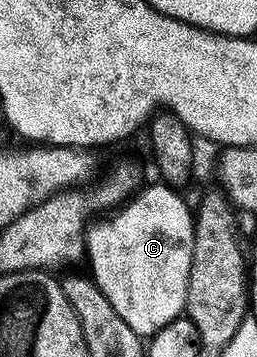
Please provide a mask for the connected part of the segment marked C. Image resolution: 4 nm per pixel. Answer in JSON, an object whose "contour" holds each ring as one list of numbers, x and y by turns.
{"contour":[[155,182,147,188,141,187,139,191,133,195,132,199,121,204,111,214,105,215,103,218,96,218,87,225,84,233,84,246,86,249,87,263,92,263,90,275,96,281,96,285,102,290,102,294,106,294,106,298,110,302,110,306,114,306,114,310,118,310,118,314,126,322,126,326,130,326,130,330,137,332,141,338,151,338,156,335,158,330,165,328,171,320,177,319,185,311,188,302,188,283,190,282,190,266,192,265,192,255,194,254,194,242,196,241,196,225,194,223,194,212,186,201,180,197,181,193,173,188,169,188,163,182]]}

